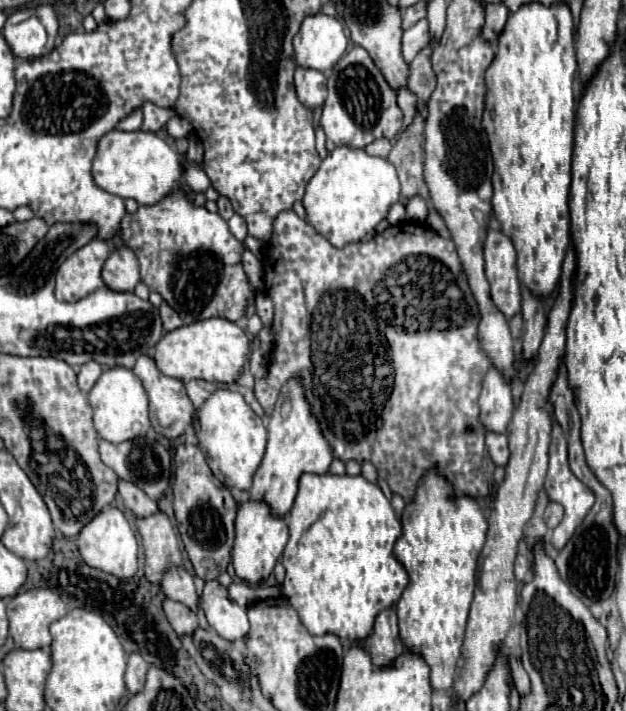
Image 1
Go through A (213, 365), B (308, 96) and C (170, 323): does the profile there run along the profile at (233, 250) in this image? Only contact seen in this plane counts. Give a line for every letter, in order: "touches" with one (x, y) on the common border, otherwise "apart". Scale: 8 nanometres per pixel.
A: touches (211, 318)
B: apart
C: touches (175, 311)

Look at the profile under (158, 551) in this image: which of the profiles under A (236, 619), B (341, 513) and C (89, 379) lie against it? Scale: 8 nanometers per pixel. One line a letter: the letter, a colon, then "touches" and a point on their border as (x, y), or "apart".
A: apart
B: apart
C: apart

